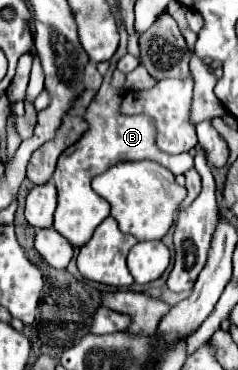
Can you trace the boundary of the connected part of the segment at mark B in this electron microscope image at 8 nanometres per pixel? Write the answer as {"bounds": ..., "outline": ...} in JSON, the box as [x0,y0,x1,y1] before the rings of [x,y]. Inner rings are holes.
{"bounds":[53,64,194,248],"outline":[[[110,64],[109,72],[103,78],[103,86],[99,88],[95,100],[85,112],[89,130],[81,136],[79,142],[69,146],[59,156],[57,170],[53,174],[57,186],[57,210],[53,228],[77,248],[83,246],[91,238],[93,230],[109,216],[109,202],[91,190],[93,176],[105,172],[107,168],[123,160],[155,160],[161,166],[169,168],[174,175],[183,174],[194,166],[194,159],[188,152],[170,155],[155,146],[155,126],[151,118],[121,114],[122,94],[109,86],[109,78],[115,69],[116,64]]]}

